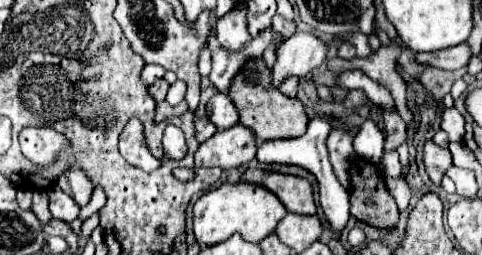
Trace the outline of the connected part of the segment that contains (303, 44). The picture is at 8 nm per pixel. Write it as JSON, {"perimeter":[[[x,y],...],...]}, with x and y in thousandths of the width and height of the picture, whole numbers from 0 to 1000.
{"perimeter":[[[614,125],[573,204],[573,243],[560,275],[560,329],[577,345],[598,298],[635,298],[660,267],[680,212],[680,180],[643,125]]]}

